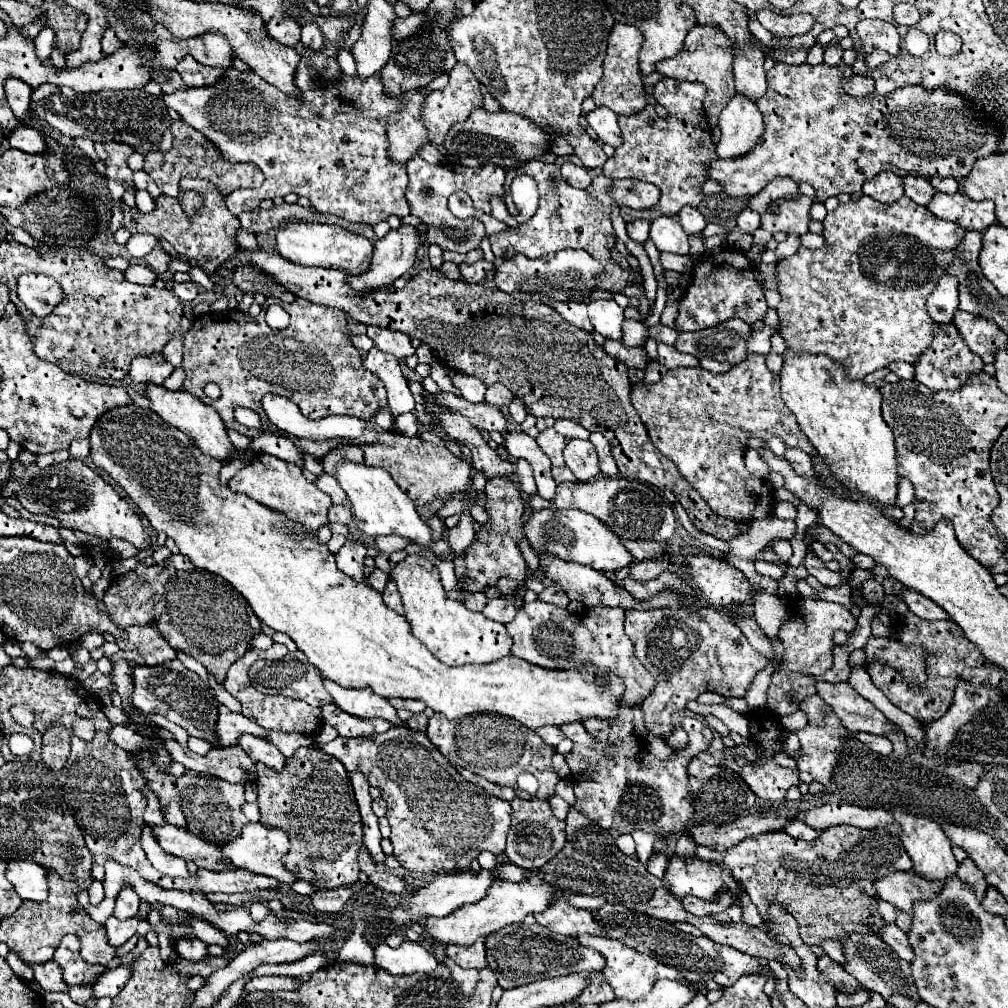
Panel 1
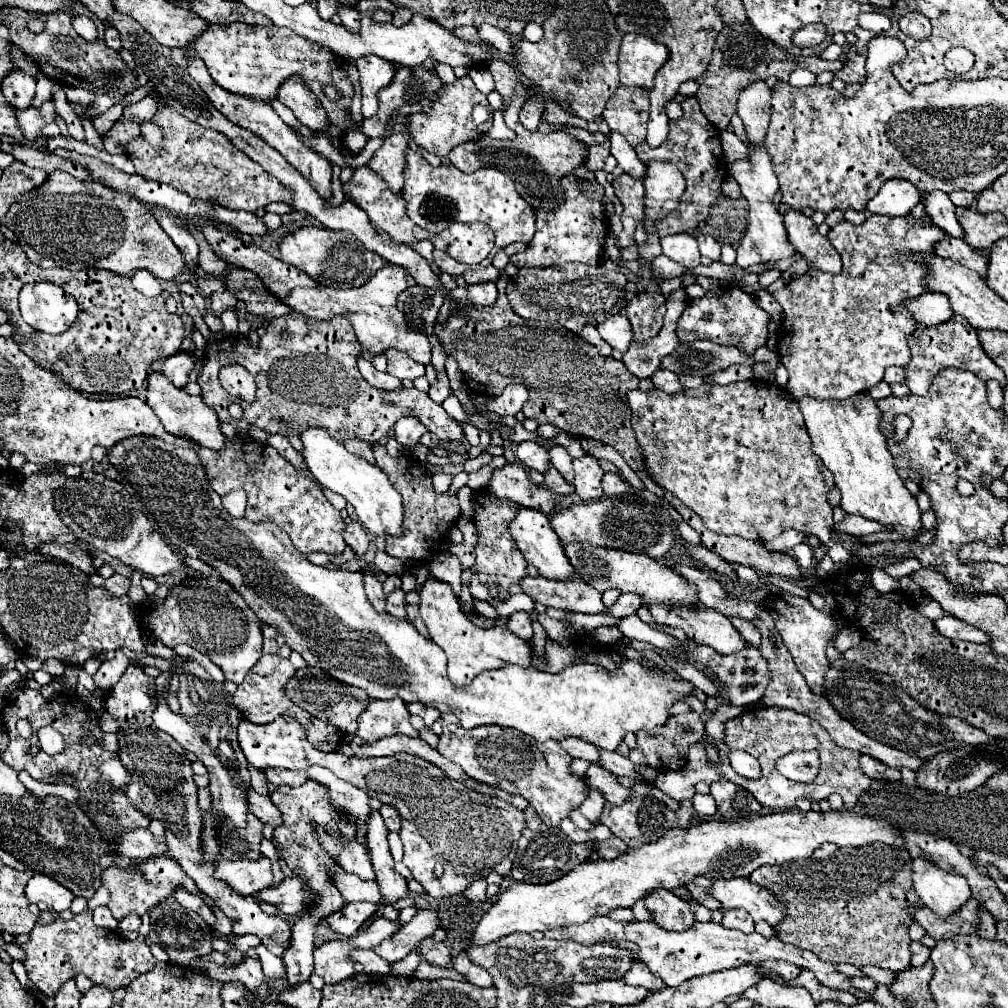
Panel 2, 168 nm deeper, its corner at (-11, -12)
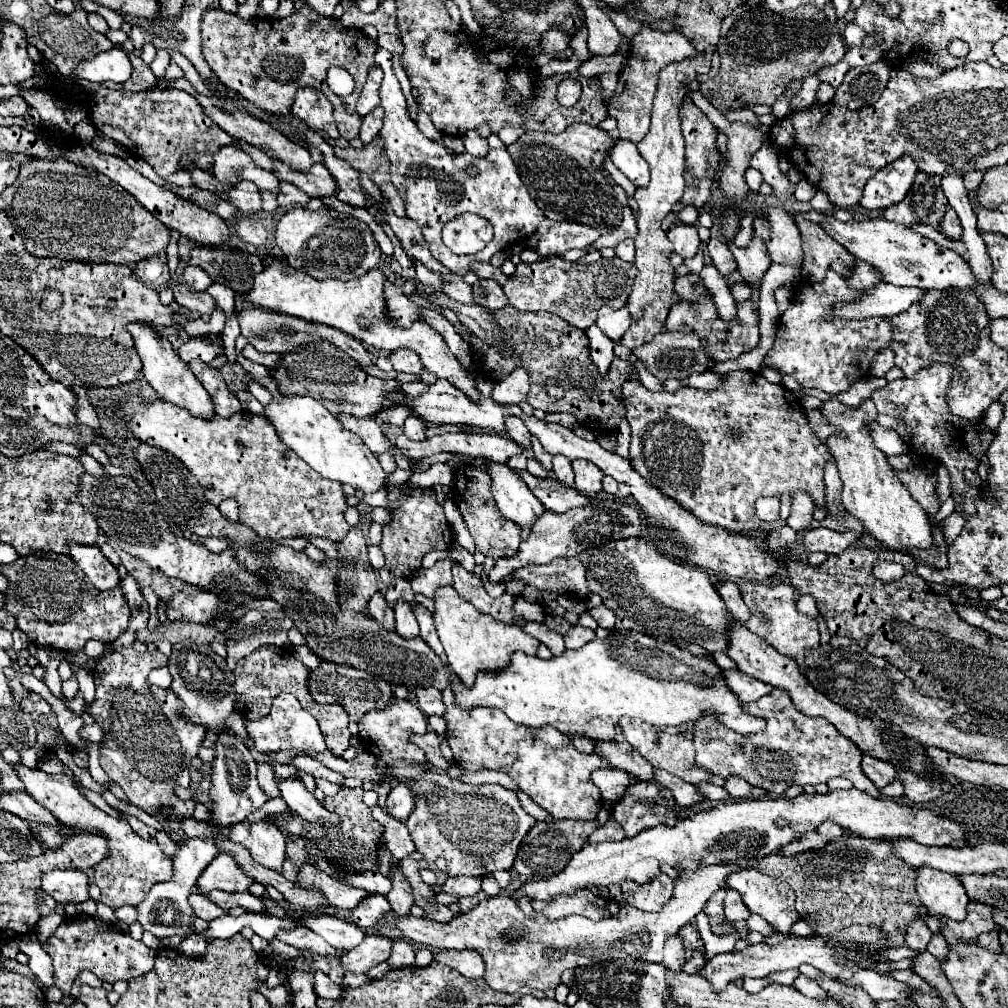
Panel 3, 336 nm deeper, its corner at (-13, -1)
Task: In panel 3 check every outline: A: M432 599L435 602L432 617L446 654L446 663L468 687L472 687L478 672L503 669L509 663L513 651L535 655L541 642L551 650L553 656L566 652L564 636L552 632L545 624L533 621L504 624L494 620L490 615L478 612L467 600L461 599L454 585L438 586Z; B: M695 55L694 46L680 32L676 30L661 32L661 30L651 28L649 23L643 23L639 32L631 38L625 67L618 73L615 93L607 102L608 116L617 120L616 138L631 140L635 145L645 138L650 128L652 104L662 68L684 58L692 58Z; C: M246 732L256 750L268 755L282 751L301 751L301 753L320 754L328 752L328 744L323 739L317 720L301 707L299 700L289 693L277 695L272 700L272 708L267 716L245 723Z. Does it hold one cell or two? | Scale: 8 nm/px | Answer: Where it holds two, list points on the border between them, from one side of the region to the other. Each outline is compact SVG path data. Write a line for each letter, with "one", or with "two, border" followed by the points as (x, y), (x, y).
A: two, border (518, 624), (523, 631), (532, 635), (539, 642)
B: one
C: one

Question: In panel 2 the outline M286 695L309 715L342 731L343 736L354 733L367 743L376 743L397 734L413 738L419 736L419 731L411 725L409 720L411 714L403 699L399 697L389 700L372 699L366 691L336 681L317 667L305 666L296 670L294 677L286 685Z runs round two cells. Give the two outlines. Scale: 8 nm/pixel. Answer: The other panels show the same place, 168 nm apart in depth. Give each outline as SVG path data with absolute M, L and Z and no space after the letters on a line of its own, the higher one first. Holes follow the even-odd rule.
M311 666L296 670L294 677L286 685L286 695L291 698L293 703L299 704L299 707L307 711L309 715L342 731L343 736L350 733L356 734L359 715L372 701L366 691L336 681L322 669Z
M372 699L359 715L356 736L367 743L376 743L385 737L404 734L413 738L419 731L411 725L409 710L403 699Z

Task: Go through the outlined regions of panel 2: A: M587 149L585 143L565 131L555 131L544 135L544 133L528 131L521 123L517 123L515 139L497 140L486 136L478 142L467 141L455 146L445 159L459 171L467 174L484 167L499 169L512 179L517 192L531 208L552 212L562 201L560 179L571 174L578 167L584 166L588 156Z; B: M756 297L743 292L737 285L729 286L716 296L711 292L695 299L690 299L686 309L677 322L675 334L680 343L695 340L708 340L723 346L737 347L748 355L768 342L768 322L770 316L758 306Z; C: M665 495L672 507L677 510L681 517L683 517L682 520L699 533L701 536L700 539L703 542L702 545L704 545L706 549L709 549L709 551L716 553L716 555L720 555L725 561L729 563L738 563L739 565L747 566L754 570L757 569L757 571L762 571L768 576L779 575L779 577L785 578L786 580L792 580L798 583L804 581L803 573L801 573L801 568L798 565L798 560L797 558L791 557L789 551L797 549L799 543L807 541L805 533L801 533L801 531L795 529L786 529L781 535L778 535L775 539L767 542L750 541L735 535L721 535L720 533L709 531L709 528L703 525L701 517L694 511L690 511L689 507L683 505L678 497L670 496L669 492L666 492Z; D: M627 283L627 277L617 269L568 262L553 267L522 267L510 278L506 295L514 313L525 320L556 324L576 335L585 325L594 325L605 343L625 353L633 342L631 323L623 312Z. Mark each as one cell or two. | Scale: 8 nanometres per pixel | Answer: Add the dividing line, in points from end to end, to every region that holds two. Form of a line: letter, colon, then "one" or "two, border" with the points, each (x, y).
A: one
B: one
C: two, border (764, 542), (763, 545), (769, 550), (788, 551)
D: two, border (622, 311), (609, 314), (599, 324), (595, 325)

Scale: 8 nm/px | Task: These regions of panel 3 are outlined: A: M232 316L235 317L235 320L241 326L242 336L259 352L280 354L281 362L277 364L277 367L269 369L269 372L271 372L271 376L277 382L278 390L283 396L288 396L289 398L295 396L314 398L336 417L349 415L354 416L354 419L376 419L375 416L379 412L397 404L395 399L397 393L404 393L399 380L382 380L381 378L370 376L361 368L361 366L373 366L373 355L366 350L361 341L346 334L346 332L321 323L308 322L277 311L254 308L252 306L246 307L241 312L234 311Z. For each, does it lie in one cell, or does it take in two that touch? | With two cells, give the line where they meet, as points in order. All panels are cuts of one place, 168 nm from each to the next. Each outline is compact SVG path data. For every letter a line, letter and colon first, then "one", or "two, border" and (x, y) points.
A: two, border (280, 355), (301, 343), (323, 338), (346, 351), (361, 365)

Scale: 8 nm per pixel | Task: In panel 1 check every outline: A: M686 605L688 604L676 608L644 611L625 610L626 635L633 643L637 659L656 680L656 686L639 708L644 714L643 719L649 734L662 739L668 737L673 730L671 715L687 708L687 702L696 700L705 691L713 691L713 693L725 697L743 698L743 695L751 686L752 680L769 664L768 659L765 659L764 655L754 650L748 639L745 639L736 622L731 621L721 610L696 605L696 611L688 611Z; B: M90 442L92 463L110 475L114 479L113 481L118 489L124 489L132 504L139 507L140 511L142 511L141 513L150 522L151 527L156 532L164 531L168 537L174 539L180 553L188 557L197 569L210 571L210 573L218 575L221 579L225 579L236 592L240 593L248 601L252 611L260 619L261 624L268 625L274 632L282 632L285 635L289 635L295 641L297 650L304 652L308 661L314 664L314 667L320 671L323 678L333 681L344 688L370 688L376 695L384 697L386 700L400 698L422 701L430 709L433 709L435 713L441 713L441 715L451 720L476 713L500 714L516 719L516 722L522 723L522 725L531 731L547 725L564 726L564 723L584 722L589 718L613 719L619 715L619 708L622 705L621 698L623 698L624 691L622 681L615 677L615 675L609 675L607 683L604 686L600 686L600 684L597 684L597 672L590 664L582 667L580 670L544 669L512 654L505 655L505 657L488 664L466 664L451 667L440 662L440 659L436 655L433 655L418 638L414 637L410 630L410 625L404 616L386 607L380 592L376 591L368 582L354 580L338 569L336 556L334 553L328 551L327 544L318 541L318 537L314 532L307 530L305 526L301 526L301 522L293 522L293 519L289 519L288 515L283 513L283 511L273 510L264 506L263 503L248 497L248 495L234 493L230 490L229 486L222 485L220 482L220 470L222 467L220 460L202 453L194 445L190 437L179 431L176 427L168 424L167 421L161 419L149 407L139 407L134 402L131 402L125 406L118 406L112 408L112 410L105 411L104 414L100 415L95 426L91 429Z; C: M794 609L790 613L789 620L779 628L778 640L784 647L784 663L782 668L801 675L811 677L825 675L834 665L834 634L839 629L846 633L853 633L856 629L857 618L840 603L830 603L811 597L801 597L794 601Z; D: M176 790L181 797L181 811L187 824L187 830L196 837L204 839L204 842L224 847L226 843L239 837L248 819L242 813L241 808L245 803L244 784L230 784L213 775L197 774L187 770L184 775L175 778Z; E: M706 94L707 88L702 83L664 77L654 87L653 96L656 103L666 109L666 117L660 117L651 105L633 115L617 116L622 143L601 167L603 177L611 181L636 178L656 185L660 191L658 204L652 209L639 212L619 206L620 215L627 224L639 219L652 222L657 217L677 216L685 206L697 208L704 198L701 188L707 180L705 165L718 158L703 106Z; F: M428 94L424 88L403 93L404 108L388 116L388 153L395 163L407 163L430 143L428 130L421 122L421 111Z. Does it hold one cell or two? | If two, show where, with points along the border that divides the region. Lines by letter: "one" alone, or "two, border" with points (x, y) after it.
A: one
B: one
C: one
D: one
E: one
F: one

